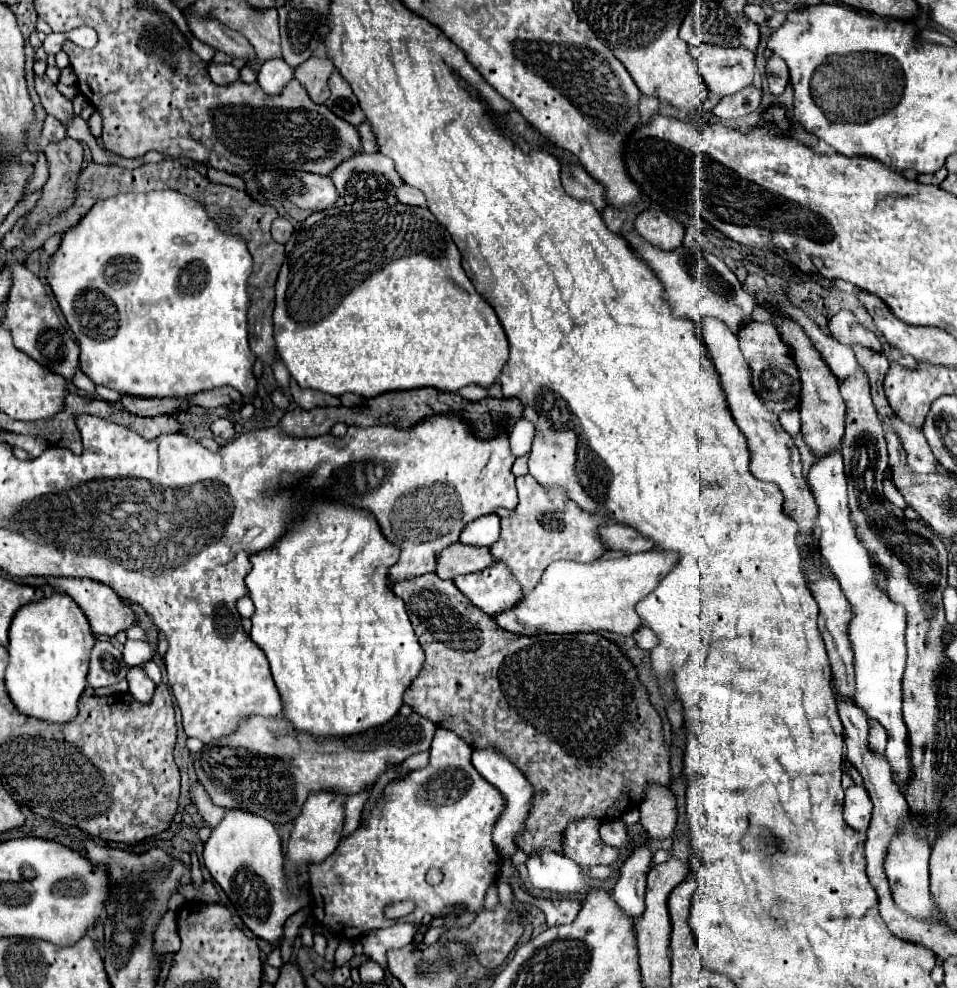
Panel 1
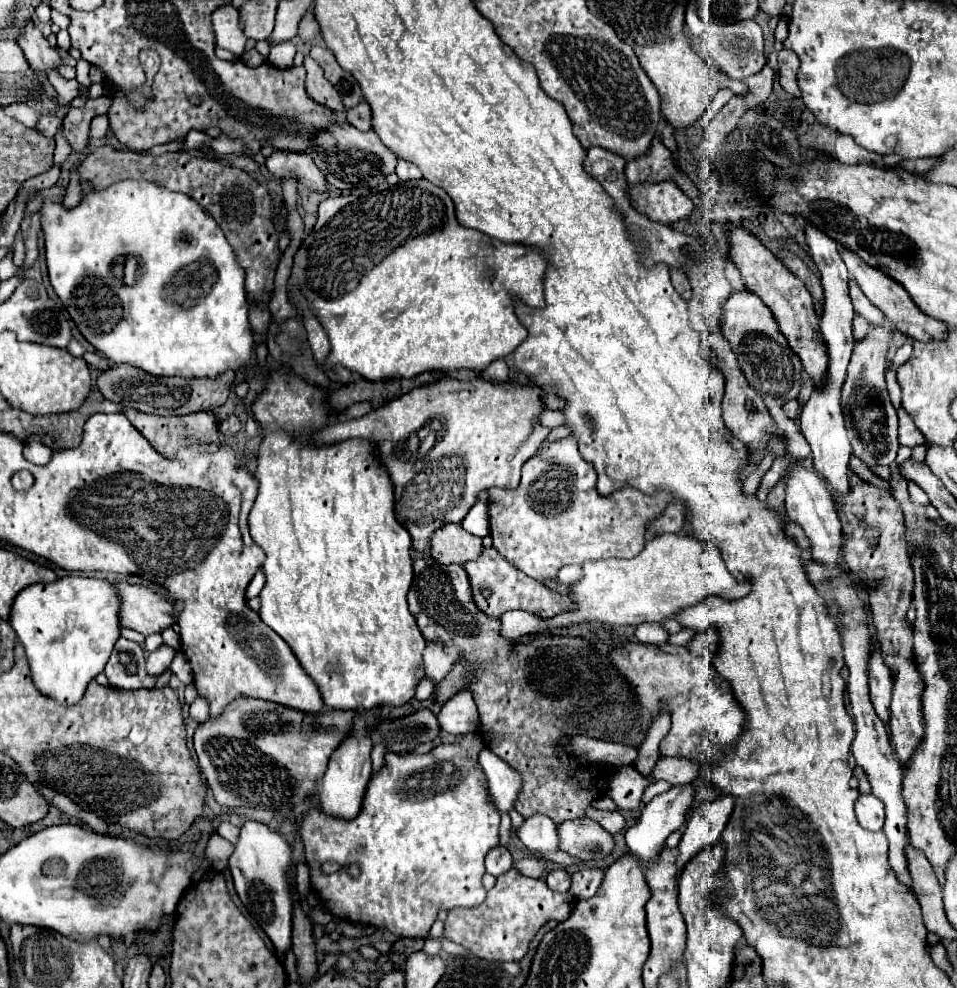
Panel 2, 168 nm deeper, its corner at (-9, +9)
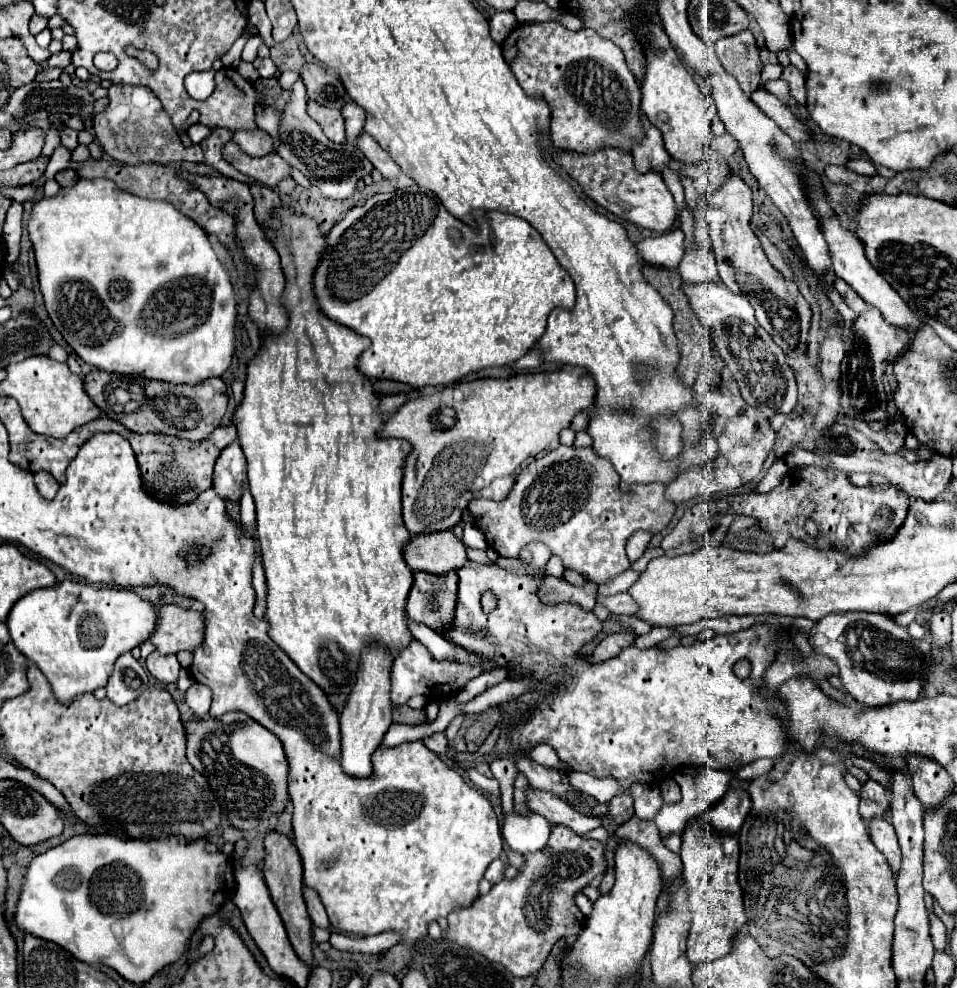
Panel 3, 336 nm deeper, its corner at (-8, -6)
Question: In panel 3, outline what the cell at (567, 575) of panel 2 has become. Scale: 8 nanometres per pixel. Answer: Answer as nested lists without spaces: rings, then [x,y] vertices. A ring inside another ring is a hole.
[[[616,594],[616,596],[598,596],[598,602],[602,602],[612,614],[626,614],[626,616],[636,616],[638,604],[630,594]]]

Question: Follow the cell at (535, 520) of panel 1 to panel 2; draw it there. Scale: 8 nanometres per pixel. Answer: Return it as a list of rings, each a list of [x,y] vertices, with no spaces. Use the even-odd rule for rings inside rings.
[[[565,437],[551,443],[543,453],[531,457],[523,465],[521,485],[517,489],[489,489],[489,515],[491,515],[491,537],[493,547],[517,565],[523,573],[537,581],[551,581],[563,565],[583,563],[587,559],[609,559],[609,557],[635,557],[645,545],[647,525],[665,509],[671,501],[669,493],[659,491],[649,497],[633,487],[615,491],[609,497],[601,497],[597,487],[595,469],[581,459],[577,451],[577,441]]]

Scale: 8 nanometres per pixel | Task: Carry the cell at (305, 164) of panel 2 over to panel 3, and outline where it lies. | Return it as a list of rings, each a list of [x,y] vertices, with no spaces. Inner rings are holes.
[[[232,140],[224,144],[222,154],[226,162],[230,162],[236,170],[240,170],[246,176],[252,176],[256,182],[270,186],[270,188],[276,188],[282,178],[290,176],[290,166],[278,154],[252,158],[246,152],[242,152]]]

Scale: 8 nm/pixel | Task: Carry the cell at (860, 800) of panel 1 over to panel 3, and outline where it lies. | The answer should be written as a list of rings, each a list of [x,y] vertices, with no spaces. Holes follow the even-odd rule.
[[[886,816],[872,820],[870,838],[872,838],[874,846],[886,856],[886,860],[894,872],[894,878],[896,878],[896,872],[900,870],[900,846],[896,844],[896,832],[894,832],[892,824],[886,820]]]

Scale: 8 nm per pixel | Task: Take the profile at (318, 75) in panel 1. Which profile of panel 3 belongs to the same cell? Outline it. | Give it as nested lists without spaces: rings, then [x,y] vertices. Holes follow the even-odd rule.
[[[308,102],[308,114],[322,126],[324,134],[336,142],[336,144],[344,144],[346,142],[346,134],[344,134],[344,118],[340,114],[340,110],[332,110],[326,106],[320,106],[316,102]]]

